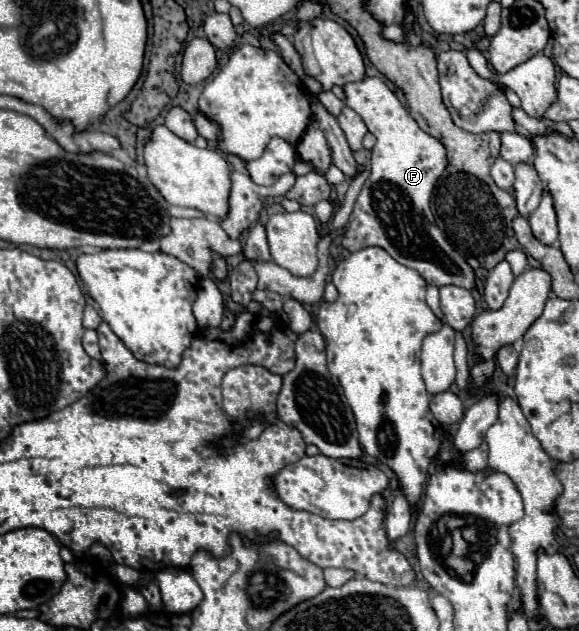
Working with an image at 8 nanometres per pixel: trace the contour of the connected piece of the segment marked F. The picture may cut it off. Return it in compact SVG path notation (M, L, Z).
M364 78L360 82L346 84L344 92L346 106L362 116L378 142L372 148L372 174L364 182L354 212L344 228L342 246L348 252L356 252L366 246L380 246L396 262L418 270L428 284L454 284L474 290L472 266L446 242L444 234L434 224L434 214L430 210L432 190L446 166L444 144L420 130L416 120L410 118L406 108L380 78Z

